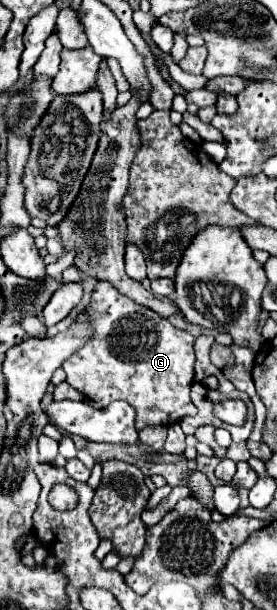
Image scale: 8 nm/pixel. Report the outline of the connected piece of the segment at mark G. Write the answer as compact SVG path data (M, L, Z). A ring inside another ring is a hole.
M97 282L93 300L91 300L91 322L95 328L95 336L89 344L77 350L71 358L63 362L63 370L67 372L67 384L79 390L93 402L99 402L103 408L113 400L123 398L137 410L137 430L145 426L169 426L177 424L181 418L197 412L191 402L191 384L195 380L195 352L193 352L193 336L187 330L175 328L167 318L135 304L131 298L119 294L111 284Z

